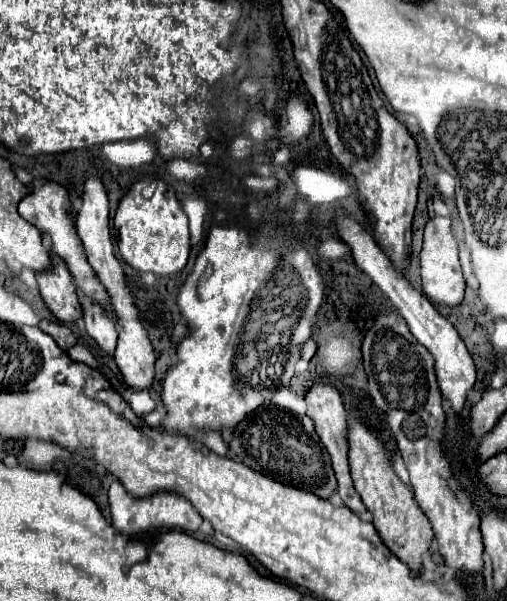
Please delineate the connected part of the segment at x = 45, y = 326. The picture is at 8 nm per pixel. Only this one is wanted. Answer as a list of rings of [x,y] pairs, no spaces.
[[[44,319],[38,327],[40,327],[44,333],[52,335],[54,341],[58,343],[58,347],[64,349],[64,351],[68,351],[68,349],[76,343],[76,339],[72,337],[72,331],[70,331],[66,325],[58,323],[58,321],[46,321],[46,319]]]

